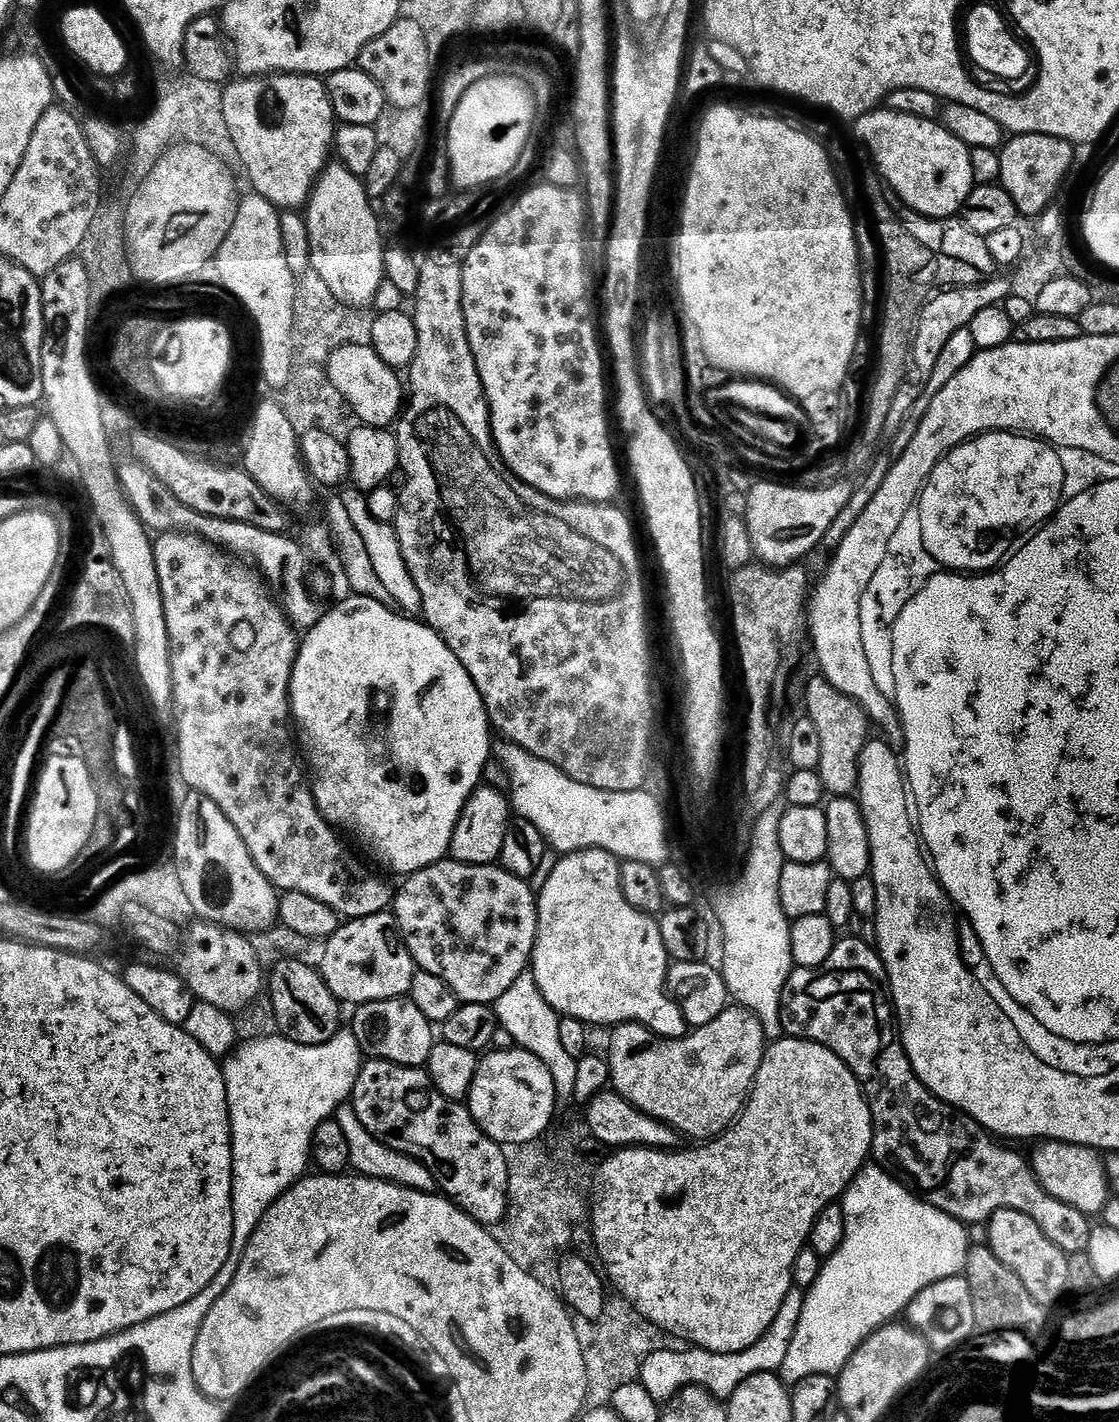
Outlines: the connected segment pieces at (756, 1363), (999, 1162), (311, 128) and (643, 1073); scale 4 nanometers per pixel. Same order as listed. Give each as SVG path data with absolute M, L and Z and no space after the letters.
M798 1290L789 1292L776 1315L776 1321L768 1328L768 1333L757 1342L741 1352L722 1354L721 1352L705 1352L703 1348L689 1347L689 1352L671 1352L664 1348L661 1352L649 1351L639 1365L638 1377L644 1383L644 1388L656 1400L667 1402L682 1388L695 1386L713 1392L720 1401L727 1401L732 1391L746 1378L759 1372L776 1372L786 1358L786 1350L790 1346L790 1338L796 1329L800 1310L804 1305L803 1293Z
M844 938L837 939L834 950L830 954L830 958L826 958L826 962L822 962L822 966L817 968L796 968L791 974L784 987L784 993L780 996L780 1019L778 1021L779 1027L784 1027L789 1037L799 1038L801 1040L813 1040L815 1044L826 1046L834 1054L838 1054L838 1058L842 1058L842 1062L846 1062L849 1070L856 1075L856 1081L860 1083L860 1088L864 1091L864 1099L868 1102L868 1109L872 1115L872 1127L874 1135L872 1137L872 1147L878 1153L885 1152L894 1163L900 1164L899 1175L919 1195L927 1202L927 1204L934 1205L938 1210L948 1213L949 1216L956 1220L963 1222L965 1225L973 1226L979 1220L987 1221L989 1217L999 1208L1009 1208L1024 1212L1029 1218L1033 1219L1041 1228L1042 1234L1054 1244L1055 1247L1067 1254L1073 1252L1080 1253L1087 1249L1090 1237L1090 1225L1088 1226L1089 1217L1085 1213L1079 1212L1076 1208L1071 1208L1068 1204L1062 1203L1060 1200L1054 1199L1047 1190L1037 1180L1035 1172L1032 1171L1029 1161L1024 1160L1012 1148L1007 1148L1007 1143L1001 1142L999 1139L993 1138L985 1129L981 1128L975 1120L969 1116L964 1115L963 1112L947 1104L944 1100L940 1100L926 1087L924 1083L914 1074L912 1063L908 1060L908 1055L904 1052L904 1046L900 1042L897 1025L894 1023L894 1005L890 999L889 993L886 991L886 973L884 971L884 964L880 960L879 951L871 943L868 944L864 940L844 940Z
M298 72L236 78L222 91L222 110L235 159L244 163L252 192L277 210L303 209L329 163L338 127L325 81Z
M739 1006L725 1008L714 1022L689 1031L680 1039L661 1039L639 1022L615 1025L611 1032L606 1053L611 1087L623 1100L629 1100L647 1116L661 1120L685 1137L693 1136L696 1142L707 1142L727 1132L736 1123L752 1091L766 1047L765 1025L747 1008Z

